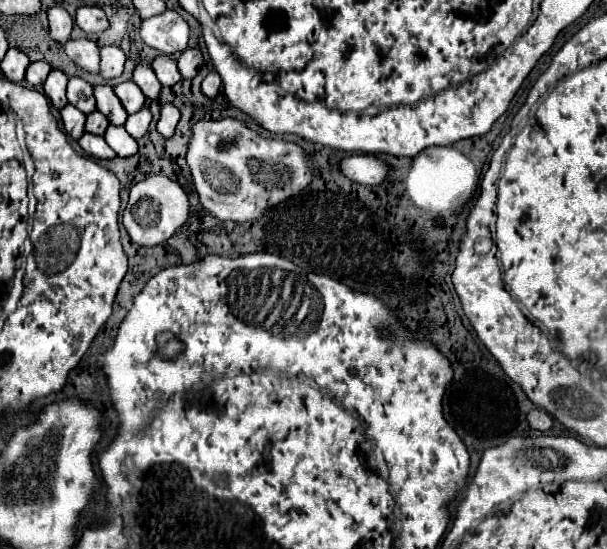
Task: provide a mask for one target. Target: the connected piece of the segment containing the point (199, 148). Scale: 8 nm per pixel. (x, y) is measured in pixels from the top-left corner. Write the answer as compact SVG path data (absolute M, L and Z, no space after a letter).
M238 119L198 121L192 129L188 165L200 203L222 221L250 221L268 207L298 195L312 179L308 157L294 143L264 139Z

